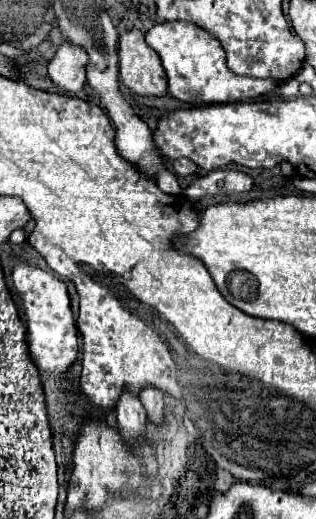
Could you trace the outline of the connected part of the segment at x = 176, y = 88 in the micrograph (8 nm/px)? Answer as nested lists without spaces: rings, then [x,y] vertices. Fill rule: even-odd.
[[[162,22],[152,26],[146,32],[146,44],[150,48],[156,50],[156,54],[162,60],[162,66],[166,70],[168,76],[168,92],[170,96],[174,96],[176,100],[182,102],[190,102],[190,104],[228,104],[228,102],[244,102],[244,100],[252,100],[258,98],[262,94],[270,94],[280,82],[276,80],[258,80],[258,78],[242,78],[238,74],[232,74],[226,66],[226,54],[224,50],[212,50],[212,48],[220,48],[220,42],[210,36],[206,30],[196,28],[194,24],[188,22]]]

